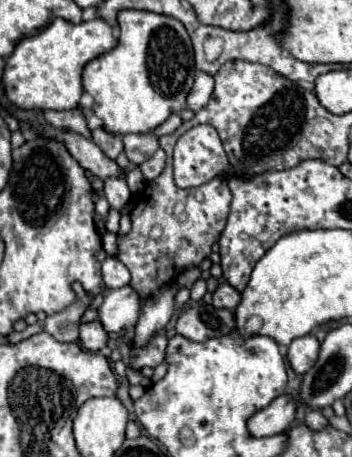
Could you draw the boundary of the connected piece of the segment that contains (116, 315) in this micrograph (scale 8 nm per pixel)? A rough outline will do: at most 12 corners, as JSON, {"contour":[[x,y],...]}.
{"contour":[[131,286],[109,290],[97,310],[107,332],[135,326],[141,300]]}

